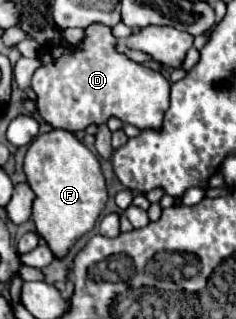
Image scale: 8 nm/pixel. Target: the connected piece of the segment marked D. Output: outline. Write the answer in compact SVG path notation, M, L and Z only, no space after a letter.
M91 24L85 28L85 36L79 46L47 46L41 54L41 66L33 74L33 92L37 94L37 108L41 118L53 128L63 128L69 132L85 130L91 124L105 124L111 116L119 118L123 124L133 124L143 128L161 128L163 114L169 108L169 80L143 64L133 62L117 50L117 38L111 26Z

